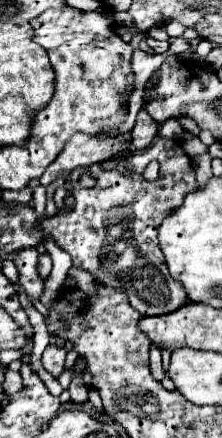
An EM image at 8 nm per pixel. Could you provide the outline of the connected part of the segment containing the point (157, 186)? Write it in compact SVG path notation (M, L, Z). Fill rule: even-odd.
M157 138L153 142L153 146L137 152L127 162L121 162L115 170L91 174L91 176L95 178L95 186L93 188L75 188L73 190L75 206L71 210L57 210L57 214L53 218L43 216L45 232L49 232L53 236L53 240L57 242L59 248L63 248L71 254L73 266L89 272L99 286L123 290L127 294L129 304L141 316L161 316L161 314L169 314L169 312L175 312L181 306L185 306L189 296L187 296L185 288L175 278L171 278L163 252L157 242L157 228L161 226L161 222L183 204L187 194L197 190L195 168L193 168L191 158L185 154L183 146L169 138ZM151 160L157 160L161 166L159 178L155 182L147 182L141 174L143 168L147 166L147 162L151 162Z

